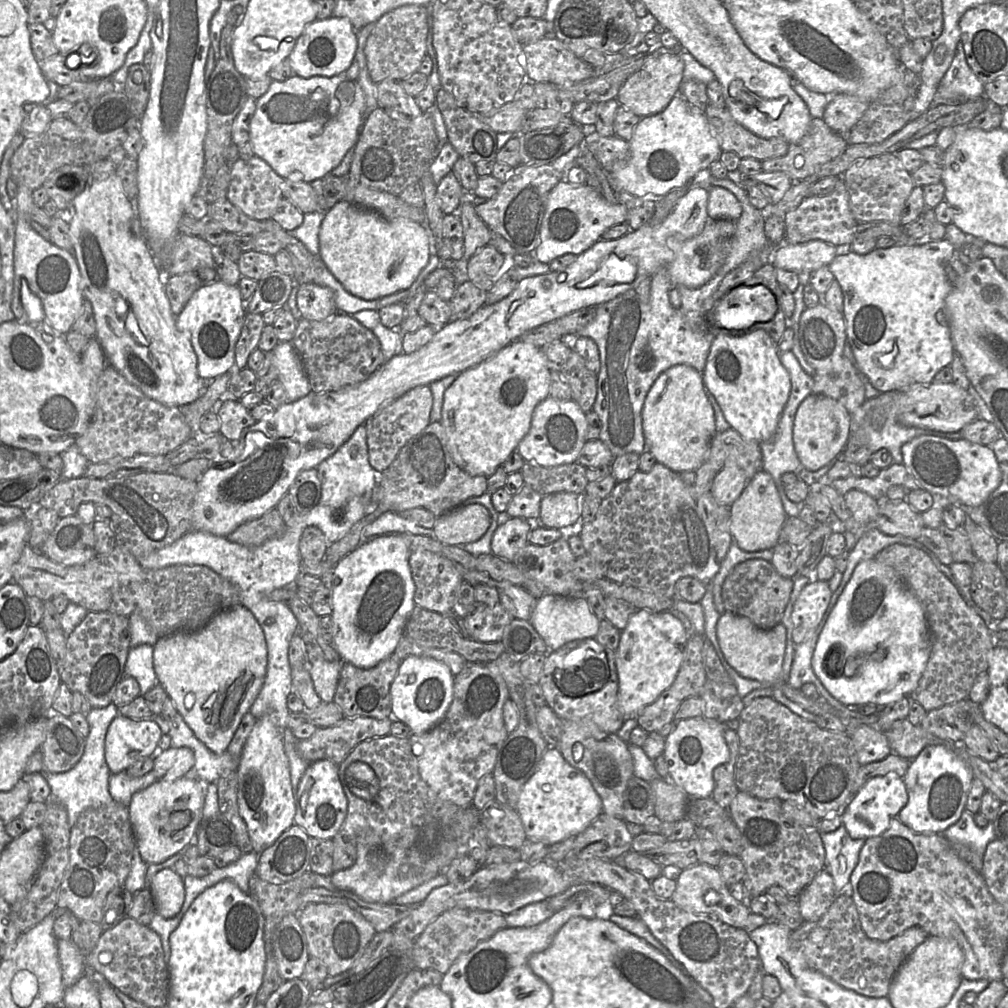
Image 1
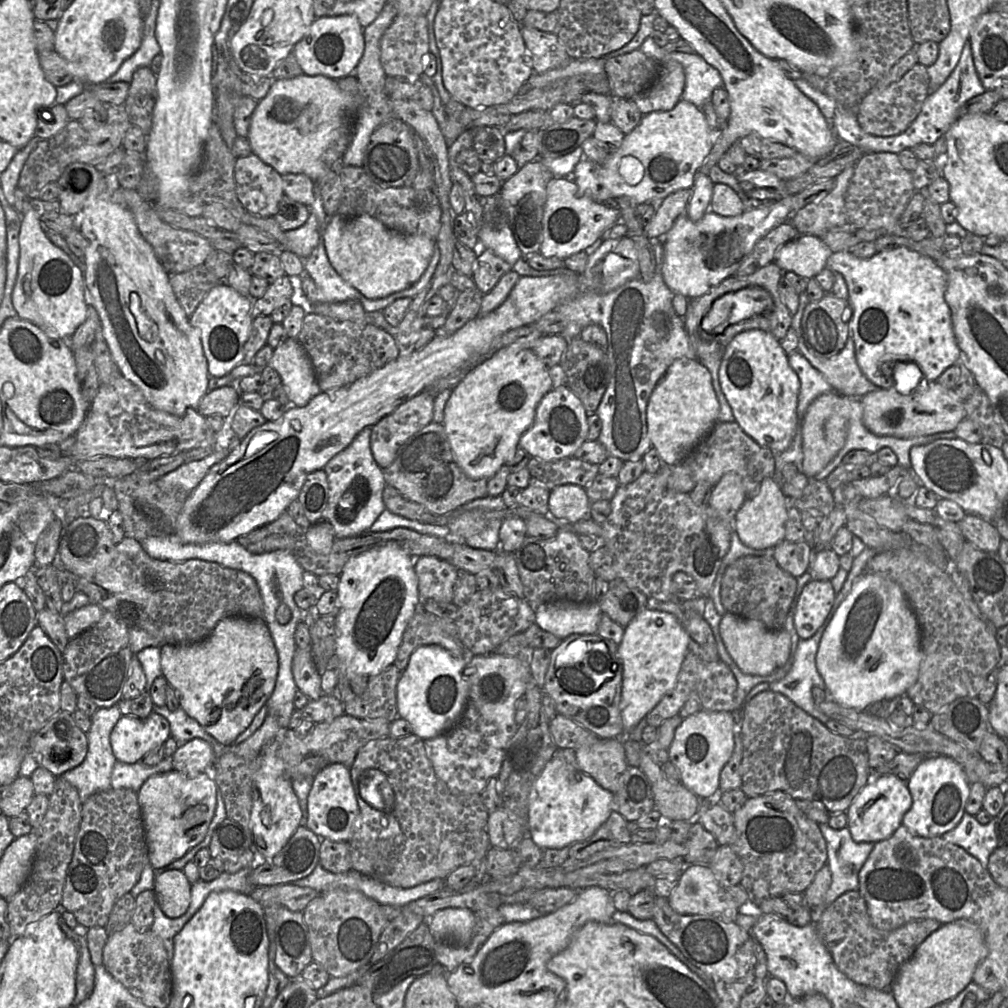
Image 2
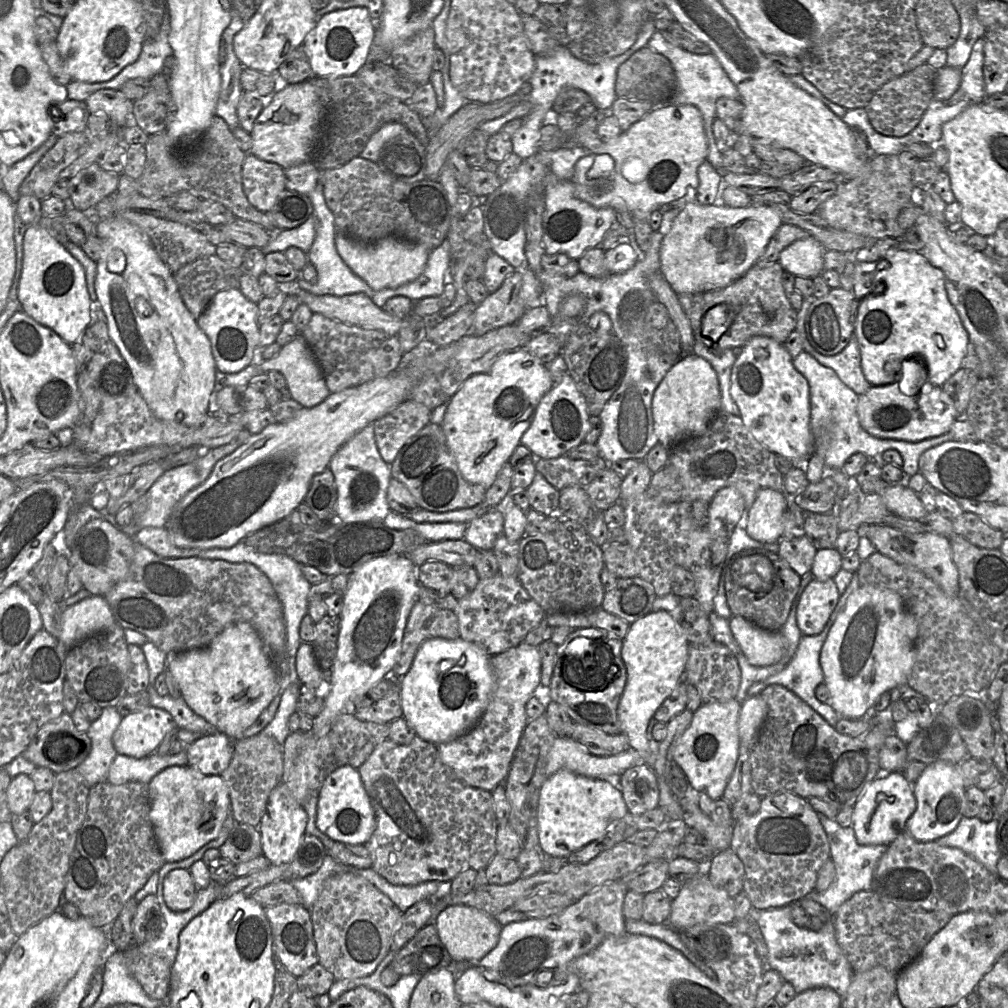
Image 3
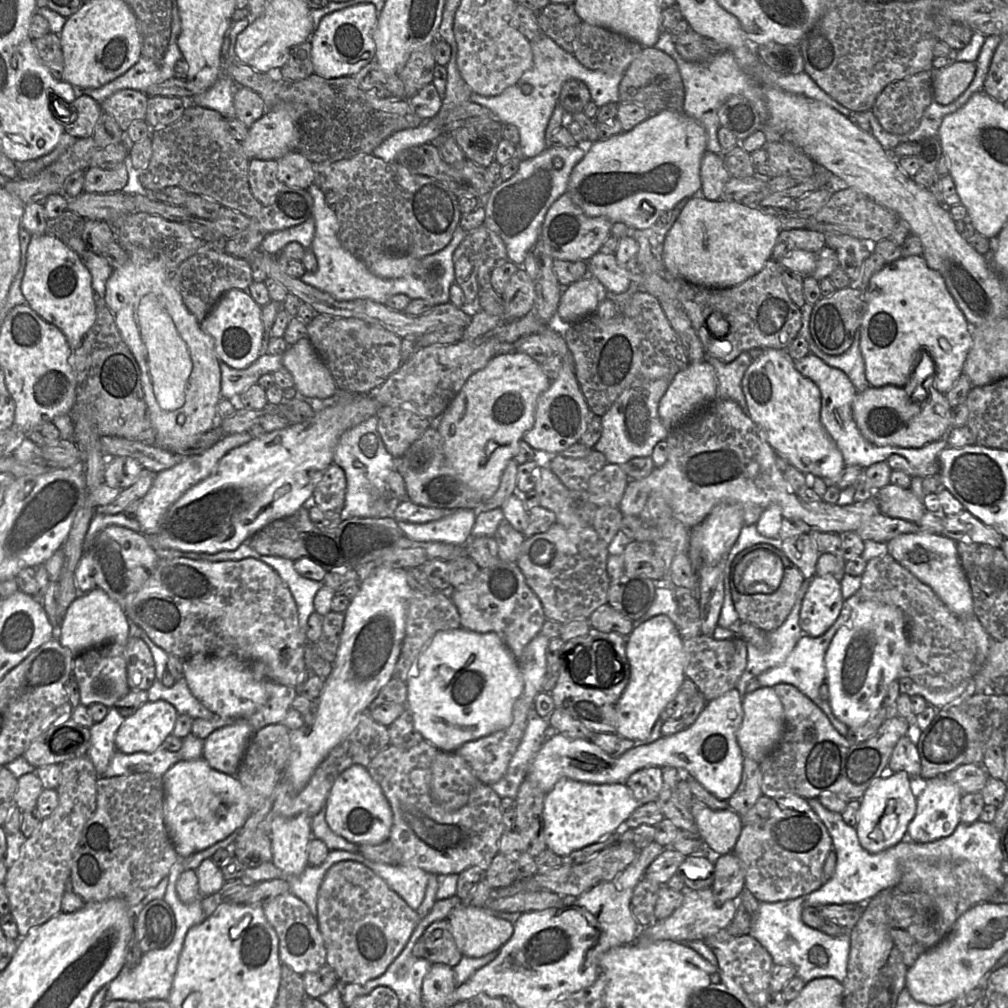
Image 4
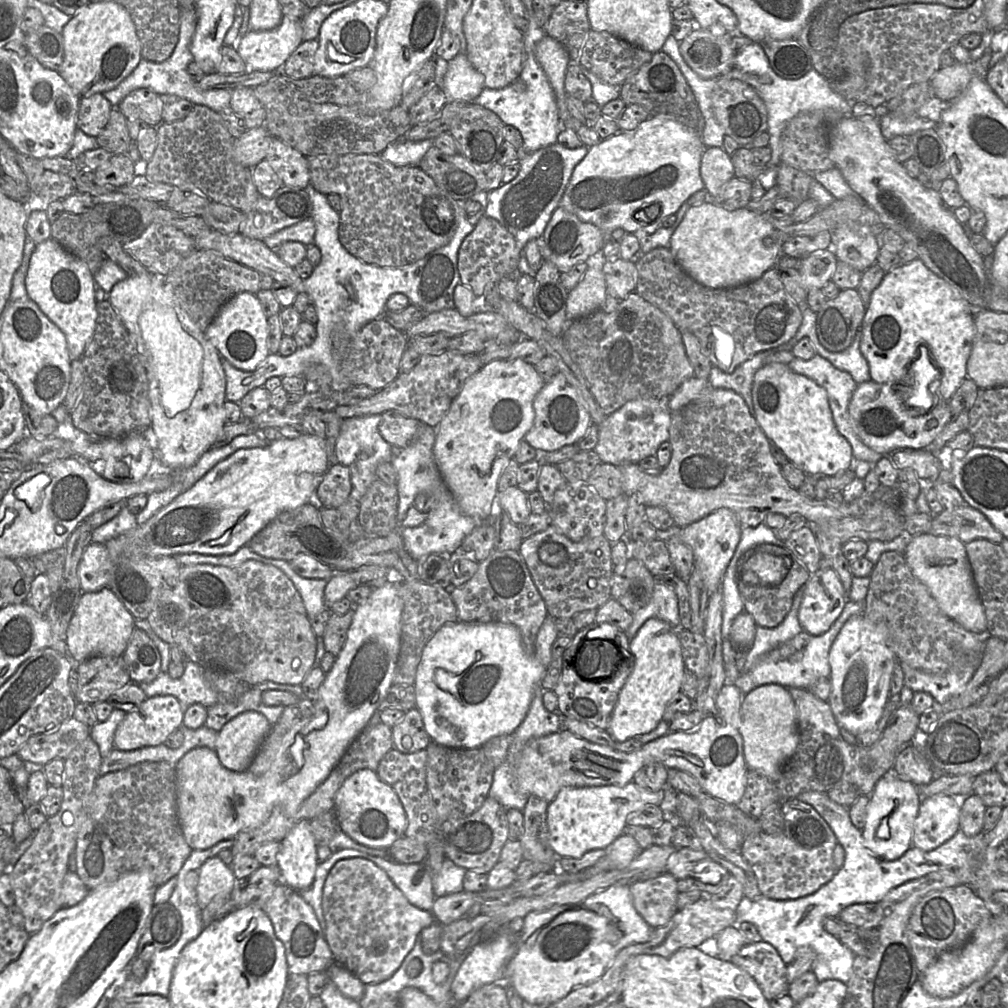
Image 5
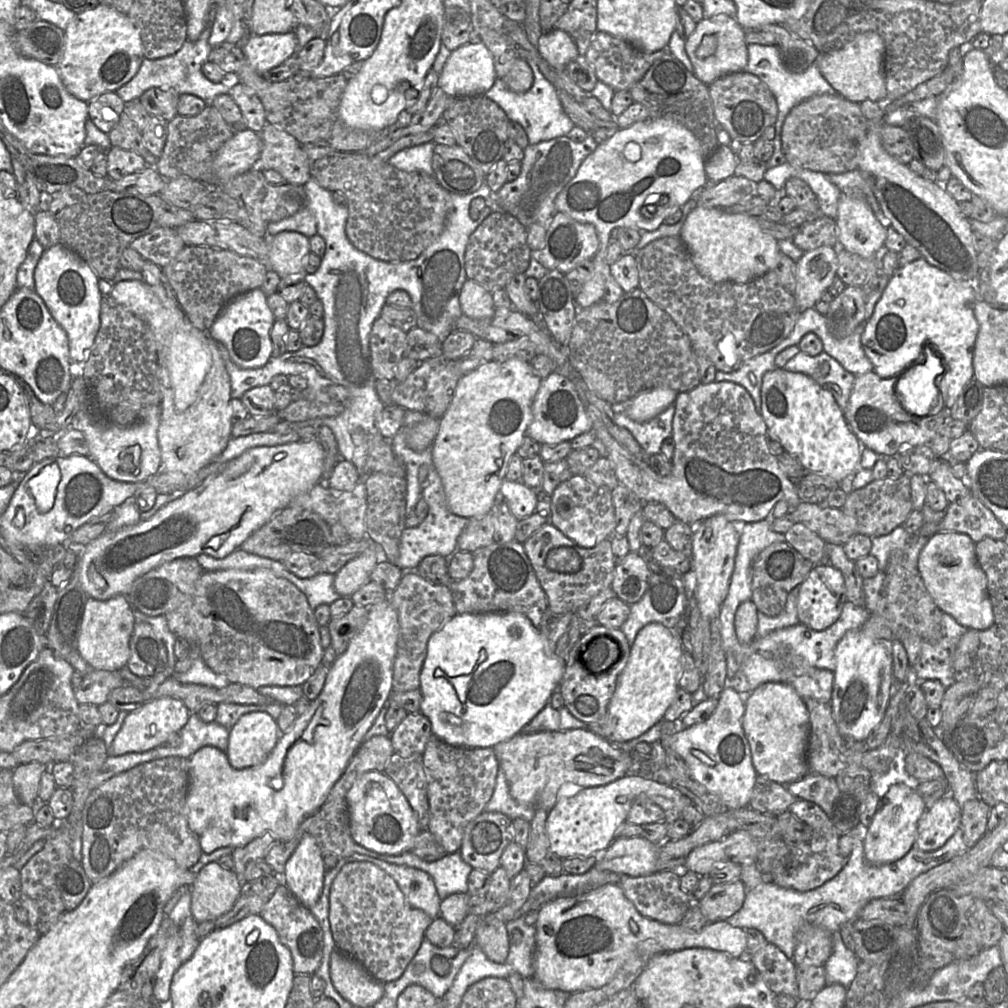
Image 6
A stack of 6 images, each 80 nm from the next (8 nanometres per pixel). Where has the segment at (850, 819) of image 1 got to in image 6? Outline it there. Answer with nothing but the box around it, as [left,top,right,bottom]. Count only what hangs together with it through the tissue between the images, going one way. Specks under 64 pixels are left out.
[863,783,926,865]

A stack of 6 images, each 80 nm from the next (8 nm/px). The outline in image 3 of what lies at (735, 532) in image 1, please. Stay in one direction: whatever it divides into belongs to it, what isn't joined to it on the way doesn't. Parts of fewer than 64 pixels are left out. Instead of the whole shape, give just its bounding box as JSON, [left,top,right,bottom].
[743,488,789,543]

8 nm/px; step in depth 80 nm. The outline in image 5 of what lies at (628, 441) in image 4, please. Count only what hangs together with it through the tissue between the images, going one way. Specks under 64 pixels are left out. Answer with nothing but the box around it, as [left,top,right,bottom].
[593,397,672,466]

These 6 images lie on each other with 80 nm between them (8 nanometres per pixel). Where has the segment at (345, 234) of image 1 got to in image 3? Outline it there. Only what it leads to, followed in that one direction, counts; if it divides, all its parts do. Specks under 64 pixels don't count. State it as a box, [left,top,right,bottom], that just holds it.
[335,232,430,290]

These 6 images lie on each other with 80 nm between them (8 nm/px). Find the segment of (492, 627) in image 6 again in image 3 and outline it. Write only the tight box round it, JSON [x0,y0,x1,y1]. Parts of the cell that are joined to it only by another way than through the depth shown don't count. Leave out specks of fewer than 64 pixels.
[400,638,495,745]

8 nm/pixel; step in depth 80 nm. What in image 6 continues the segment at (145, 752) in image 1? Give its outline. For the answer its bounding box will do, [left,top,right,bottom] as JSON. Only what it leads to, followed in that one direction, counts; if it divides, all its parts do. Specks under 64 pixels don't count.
[107,697,195,756]

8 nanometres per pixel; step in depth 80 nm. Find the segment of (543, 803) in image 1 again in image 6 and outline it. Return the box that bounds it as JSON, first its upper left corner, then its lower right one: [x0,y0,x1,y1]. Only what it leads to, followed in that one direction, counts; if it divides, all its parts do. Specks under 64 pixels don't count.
[546,775,692,859]

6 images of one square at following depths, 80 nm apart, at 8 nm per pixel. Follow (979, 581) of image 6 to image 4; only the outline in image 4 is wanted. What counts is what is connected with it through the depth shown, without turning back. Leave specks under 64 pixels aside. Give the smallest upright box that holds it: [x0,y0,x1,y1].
[886,532,974,616]

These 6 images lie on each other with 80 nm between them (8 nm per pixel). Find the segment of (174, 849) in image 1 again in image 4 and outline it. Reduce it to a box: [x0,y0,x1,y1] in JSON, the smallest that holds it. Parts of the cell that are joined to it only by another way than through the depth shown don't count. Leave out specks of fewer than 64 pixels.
[162,757,252,858]

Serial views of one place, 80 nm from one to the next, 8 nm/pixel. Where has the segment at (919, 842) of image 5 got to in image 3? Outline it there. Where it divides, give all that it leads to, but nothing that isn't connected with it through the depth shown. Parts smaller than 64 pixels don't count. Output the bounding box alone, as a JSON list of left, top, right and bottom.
[905,761,966,842]

